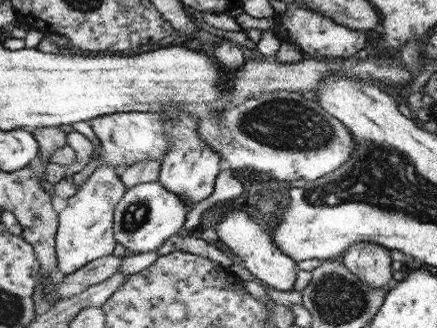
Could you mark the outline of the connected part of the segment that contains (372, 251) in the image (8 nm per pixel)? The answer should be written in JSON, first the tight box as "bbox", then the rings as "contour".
{"bbox":[343,243,393,288],"contour":[[[358,243],[344,252],[343,264],[350,273],[374,288],[390,285],[393,278],[393,260],[388,249],[372,244]]]}

